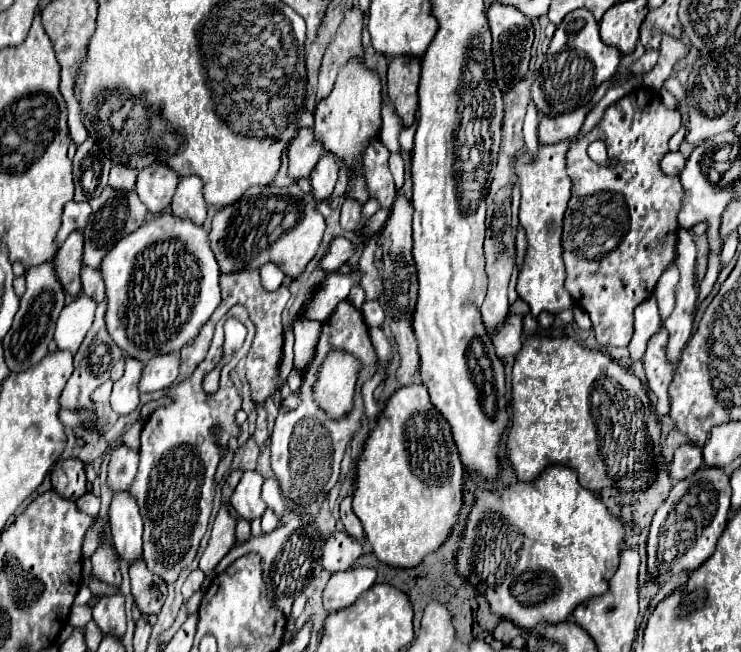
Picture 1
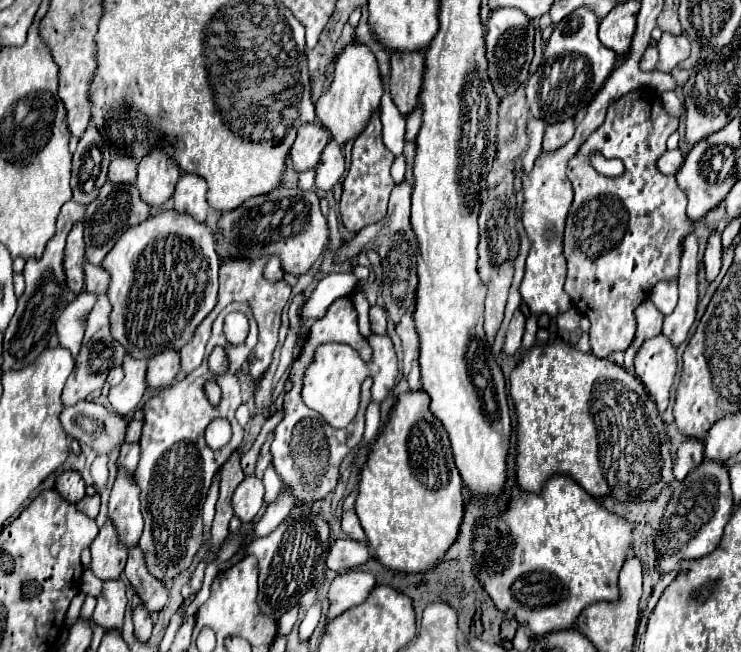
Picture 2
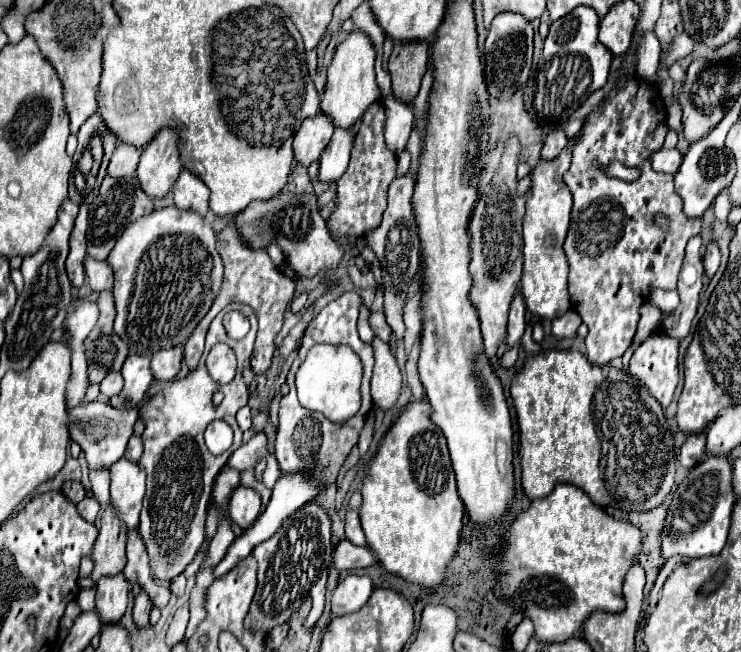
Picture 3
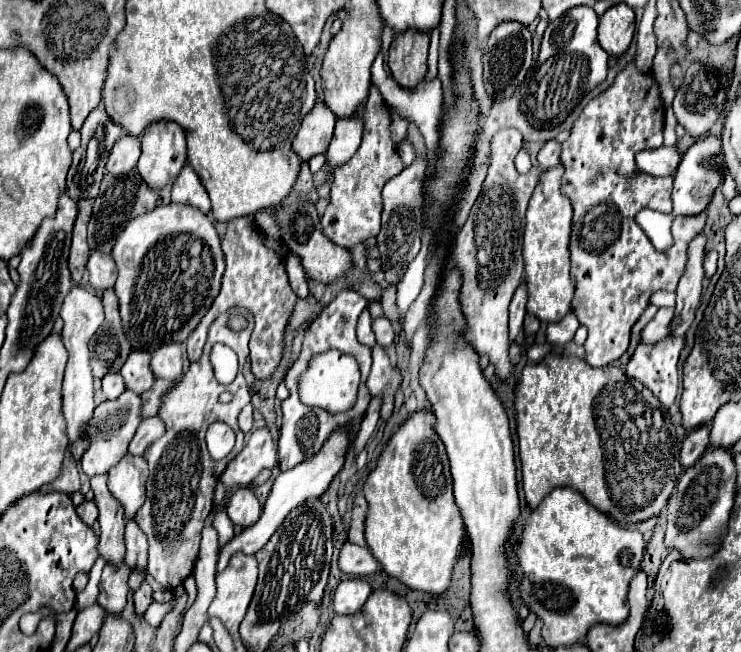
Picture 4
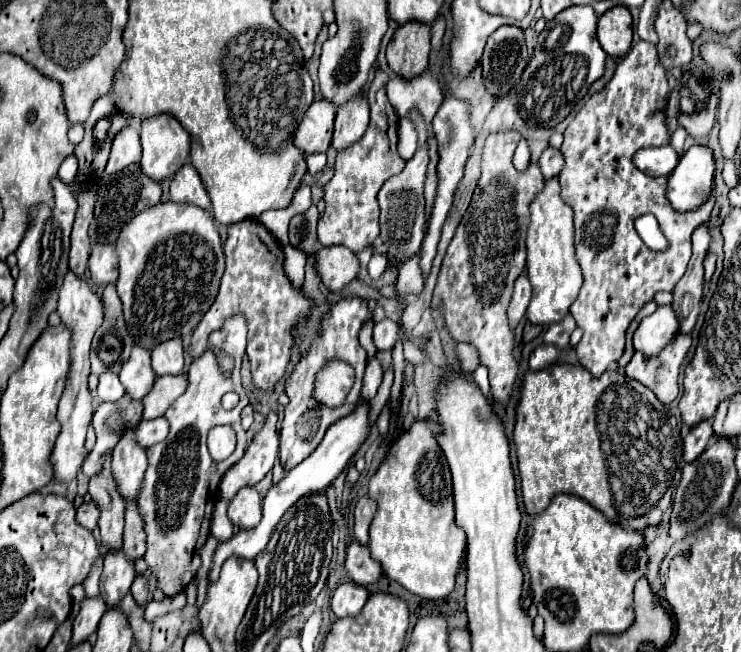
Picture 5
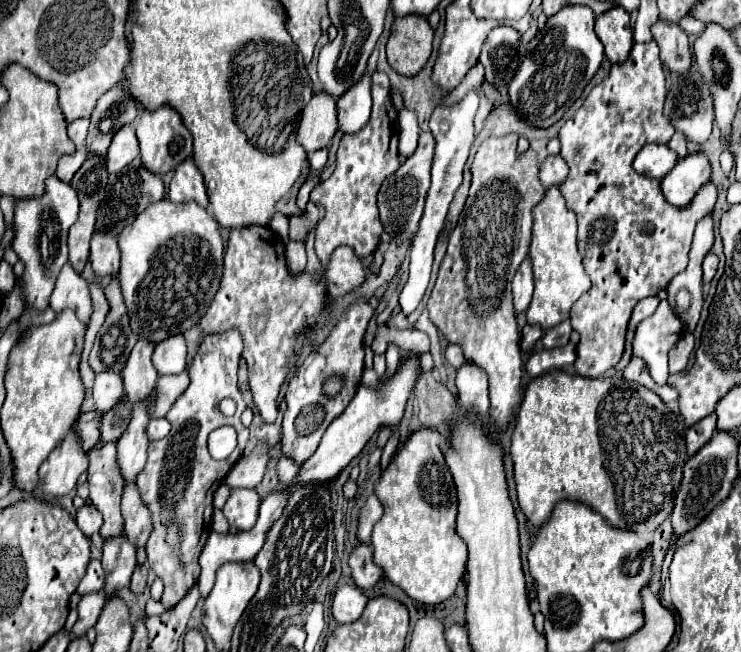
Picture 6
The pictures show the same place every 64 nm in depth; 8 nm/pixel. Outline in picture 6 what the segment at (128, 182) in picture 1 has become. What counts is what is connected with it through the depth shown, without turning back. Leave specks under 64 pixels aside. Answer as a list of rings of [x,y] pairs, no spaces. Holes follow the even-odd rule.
[[[136,121],[123,126],[114,134],[108,158],[106,158],[106,170],[120,172],[124,166],[128,166],[136,156],[140,154],[138,138],[135,132]]]

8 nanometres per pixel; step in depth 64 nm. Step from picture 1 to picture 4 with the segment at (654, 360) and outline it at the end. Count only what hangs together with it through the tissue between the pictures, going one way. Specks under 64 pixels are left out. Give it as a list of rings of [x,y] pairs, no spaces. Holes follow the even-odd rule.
[[[668,336],[658,344],[640,344],[626,366],[630,378],[640,380],[664,408],[668,408],[678,392],[678,356],[684,338]]]

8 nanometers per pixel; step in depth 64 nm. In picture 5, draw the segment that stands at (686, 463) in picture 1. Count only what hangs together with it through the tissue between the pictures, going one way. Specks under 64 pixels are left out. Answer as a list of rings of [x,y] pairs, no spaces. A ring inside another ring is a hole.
[[[704,420],[700,422],[696,428],[690,430],[690,434],[684,438],[684,452],[682,452],[682,458],[686,462],[692,462],[696,460],[704,450],[706,446],[712,442],[712,420]]]

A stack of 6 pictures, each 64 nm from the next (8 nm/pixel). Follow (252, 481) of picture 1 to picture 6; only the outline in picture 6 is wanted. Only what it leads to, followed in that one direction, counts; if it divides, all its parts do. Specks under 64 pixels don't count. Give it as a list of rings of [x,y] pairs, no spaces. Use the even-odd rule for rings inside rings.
[[[248,488],[232,490],[232,494],[224,506],[224,516],[228,518],[232,528],[250,530],[256,524],[260,502],[262,500],[258,498],[256,490],[248,490]]]

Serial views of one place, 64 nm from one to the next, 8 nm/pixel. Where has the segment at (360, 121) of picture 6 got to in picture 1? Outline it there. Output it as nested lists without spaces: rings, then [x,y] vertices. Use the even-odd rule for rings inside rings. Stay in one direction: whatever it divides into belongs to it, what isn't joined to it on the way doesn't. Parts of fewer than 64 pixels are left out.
[[[324,154],[322,160],[318,160],[318,164],[310,174],[310,184],[312,184],[310,192],[316,202],[324,202],[332,194],[338,172],[340,172],[340,164],[332,154]]]

